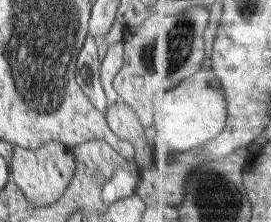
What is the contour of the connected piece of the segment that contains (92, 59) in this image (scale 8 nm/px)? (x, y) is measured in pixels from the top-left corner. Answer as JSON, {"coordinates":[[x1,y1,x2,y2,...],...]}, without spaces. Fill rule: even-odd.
{"coordinates":[[88,33,77,56,74,76,88,101,100,113,106,114,106,108,109,104,101,86,101,63,100,58,98,58,98,44,99,41]]}

